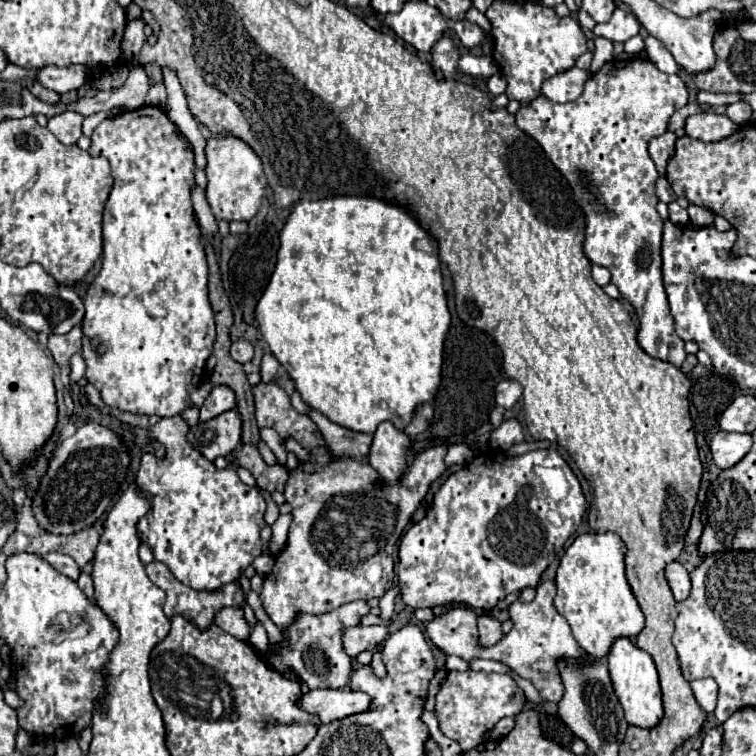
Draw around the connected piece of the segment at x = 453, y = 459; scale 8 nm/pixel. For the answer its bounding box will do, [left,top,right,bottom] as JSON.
[446,445,472,467]

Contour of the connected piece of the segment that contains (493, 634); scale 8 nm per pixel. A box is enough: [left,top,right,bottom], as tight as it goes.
[478,615,502,647]

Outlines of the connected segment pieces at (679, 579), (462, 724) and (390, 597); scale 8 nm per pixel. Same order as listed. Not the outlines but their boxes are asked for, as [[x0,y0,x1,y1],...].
[[666,561,690,601],[434,671,526,751],[378,586,400,621]]

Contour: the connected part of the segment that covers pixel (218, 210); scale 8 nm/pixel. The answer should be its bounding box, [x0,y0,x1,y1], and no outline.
[206,137,268,221]

